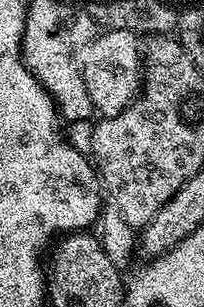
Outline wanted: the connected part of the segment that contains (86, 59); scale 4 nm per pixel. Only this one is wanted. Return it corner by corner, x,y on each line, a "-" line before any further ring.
106,30
99,33
80,54
80,71
93,109
103,117
120,114
142,88
143,55
139,37
131,30

